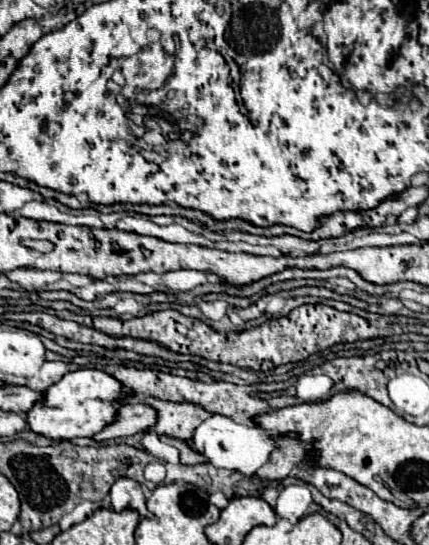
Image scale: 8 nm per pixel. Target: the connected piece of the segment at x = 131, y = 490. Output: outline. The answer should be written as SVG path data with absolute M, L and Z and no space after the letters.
M118 478L112 488L110 488L110 498L112 498L112 510L120 512L126 508L136 510L142 518L148 516L146 510L146 498L144 492L140 488L140 484L136 480L130 478Z

